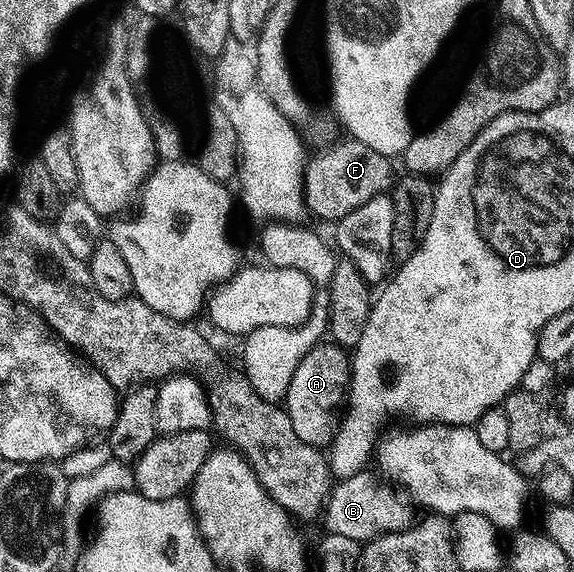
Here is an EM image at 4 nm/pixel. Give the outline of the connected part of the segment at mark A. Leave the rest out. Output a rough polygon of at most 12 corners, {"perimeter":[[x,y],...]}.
{"perimeter":[[322,341],[298,363],[284,398],[297,436],[331,442],[351,360]]}

